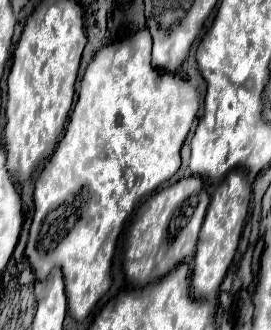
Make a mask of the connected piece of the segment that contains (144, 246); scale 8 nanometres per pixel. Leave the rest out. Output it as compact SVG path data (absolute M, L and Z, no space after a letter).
M186 177L170 187L152 193L144 203L140 203L128 227L124 253L126 277L132 285L144 287L152 281L158 281L176 265L194 257L198 231L202 227L208 201L210 197L202 187L202 179Z

